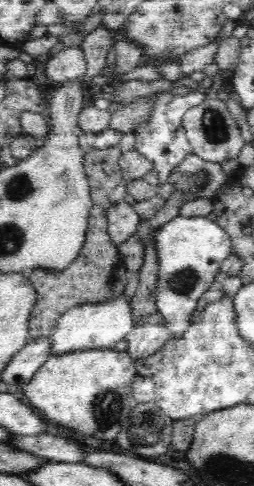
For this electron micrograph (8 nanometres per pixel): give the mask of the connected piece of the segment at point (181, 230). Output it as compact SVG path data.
M174 216L153 232L153 247L157 253L158 277L154 301L167 330L181 338L192 326L200 297L213 285L222 261L232 254L229 235L207 216Z

